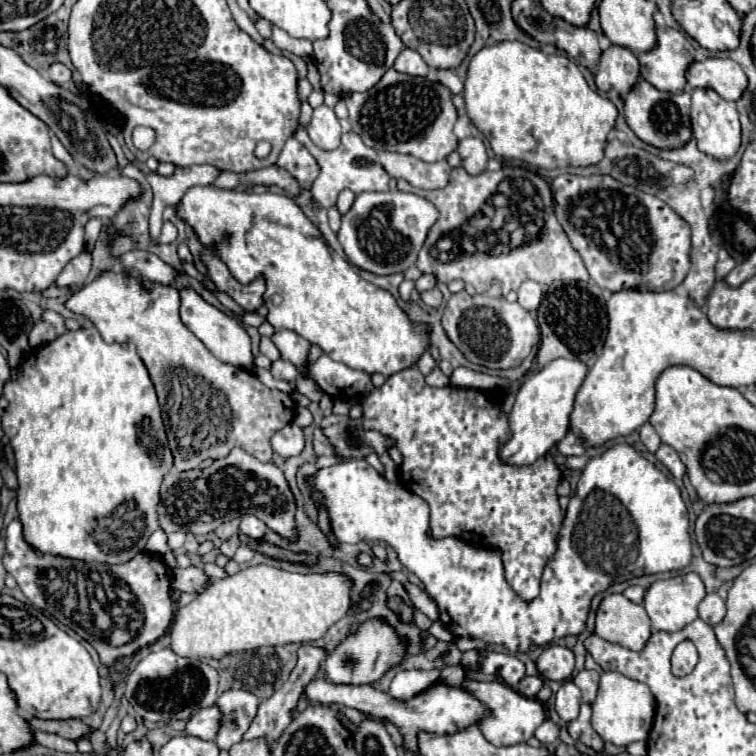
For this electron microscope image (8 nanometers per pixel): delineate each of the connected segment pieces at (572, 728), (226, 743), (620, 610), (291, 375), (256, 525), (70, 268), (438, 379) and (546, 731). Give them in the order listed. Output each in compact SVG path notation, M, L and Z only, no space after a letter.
M582 703L580 707L580 715L568 723L568 733L574 741L580 741L586 747L592 747L594 751L602 751L604 741L600 739L600 735L592 729L590 725L590 717L592 717L592 707L588 703Z
M230 689L218 697L216 705L224 711L224 723L216 735L216 745L220 749L230 749L242 739L252 715L256 715L258 703L260 699L246 689Z
M612 593L600 601L596 611L596 635L626 649L640 651L652 635L648 613L622 593Z
M278 359L278 361L274 361L274 363L272 363L270 373L272 373L276 379L284 379L284 381L292 381L292 379L296 379L296 377L298 377L296 367L292 367L292 363L282 361L282 359Z
M244 515L244 517L242 517L240 533L248 535L248 537L252 537L252 539L262 539L266 531L268 531L266 523L264 523L264 521L260 521L260 519L256 519L254 515Z
M82 251L80 255L76 255L66 267L64 271L58 275L56 285L58 287L74 287L74 285L84 285L88 273L92 267L92 253L90 251Z
M438 367L425 377L425 381L431 387L445 387L450 384L449 377L447 377Z
M546 719L534 733L534 737L542 743L542 745L548 745L548 743L554 743L558 739L558 725L554 725L550 719Z

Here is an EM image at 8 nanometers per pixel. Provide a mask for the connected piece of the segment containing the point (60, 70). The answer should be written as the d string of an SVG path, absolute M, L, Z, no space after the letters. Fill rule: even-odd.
M54 63L54 65L46 71L46 75L48 75L54 83L58 83L58 85L72 81L72 71L70 71L66 65L60 65L60 63Z

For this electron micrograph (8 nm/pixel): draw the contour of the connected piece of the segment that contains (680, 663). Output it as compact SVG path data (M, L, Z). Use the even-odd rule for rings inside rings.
M682 641L671 656L672 673L676 677L684 677L688 675L698 663L698 651L694 647L692 641Z

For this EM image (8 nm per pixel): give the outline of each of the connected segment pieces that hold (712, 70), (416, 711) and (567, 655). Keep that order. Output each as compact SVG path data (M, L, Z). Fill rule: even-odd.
M708 57L704 61L694 61L686 71L686 81L692 89L710 87L726 101L736 101L748 87L748 79L742 67L732 59Z
M312 679L304 687L304 695L310 703L322 703L322 705L332 703L332 705L352 707L352 709L358 709L358 711L370 715L370 717L392 721L400 729L400 733L404 735L404 745L408 745L414 751L418 749L416 747L418 731L454 733L462 727L478 723L480 717L488 713L488 709L480 701L476 701L472 695L468 695L468 691L464 691L462 687L448 687L440 681L434 683L432 687L424 689L422 693L414 695L410 701L398 701L392 695L374 689L372 685L336 685L328 679Z
M550 645L536 659L536 669L544 679L564 681L574 669L574 653L568 647Z

